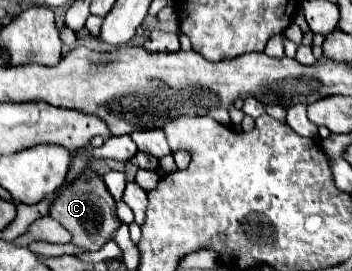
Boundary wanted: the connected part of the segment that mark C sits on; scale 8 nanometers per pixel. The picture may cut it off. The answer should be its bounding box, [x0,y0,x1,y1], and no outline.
[49,169,121,251]

